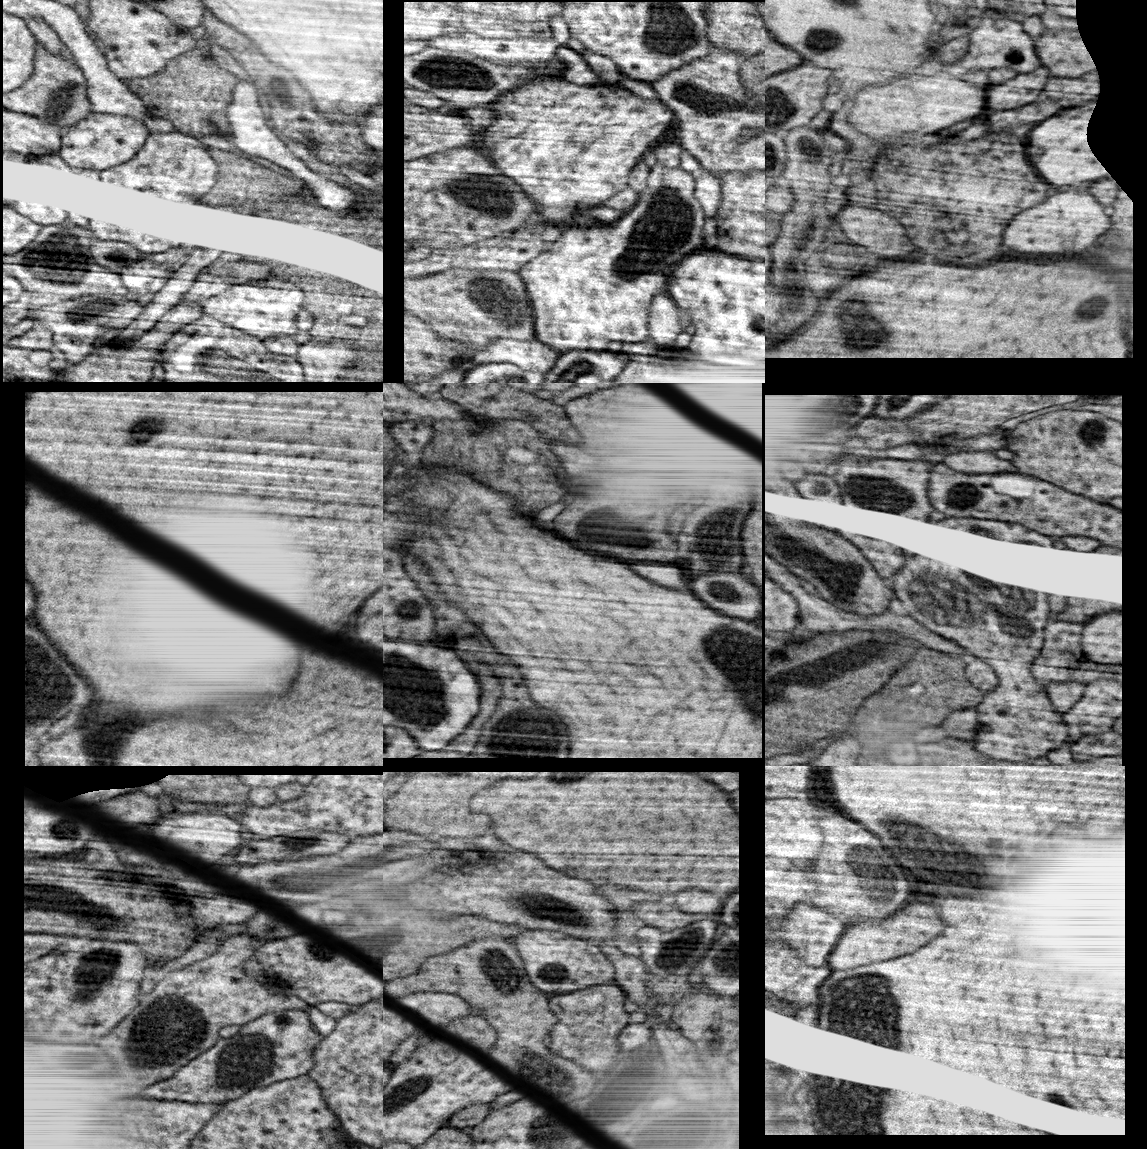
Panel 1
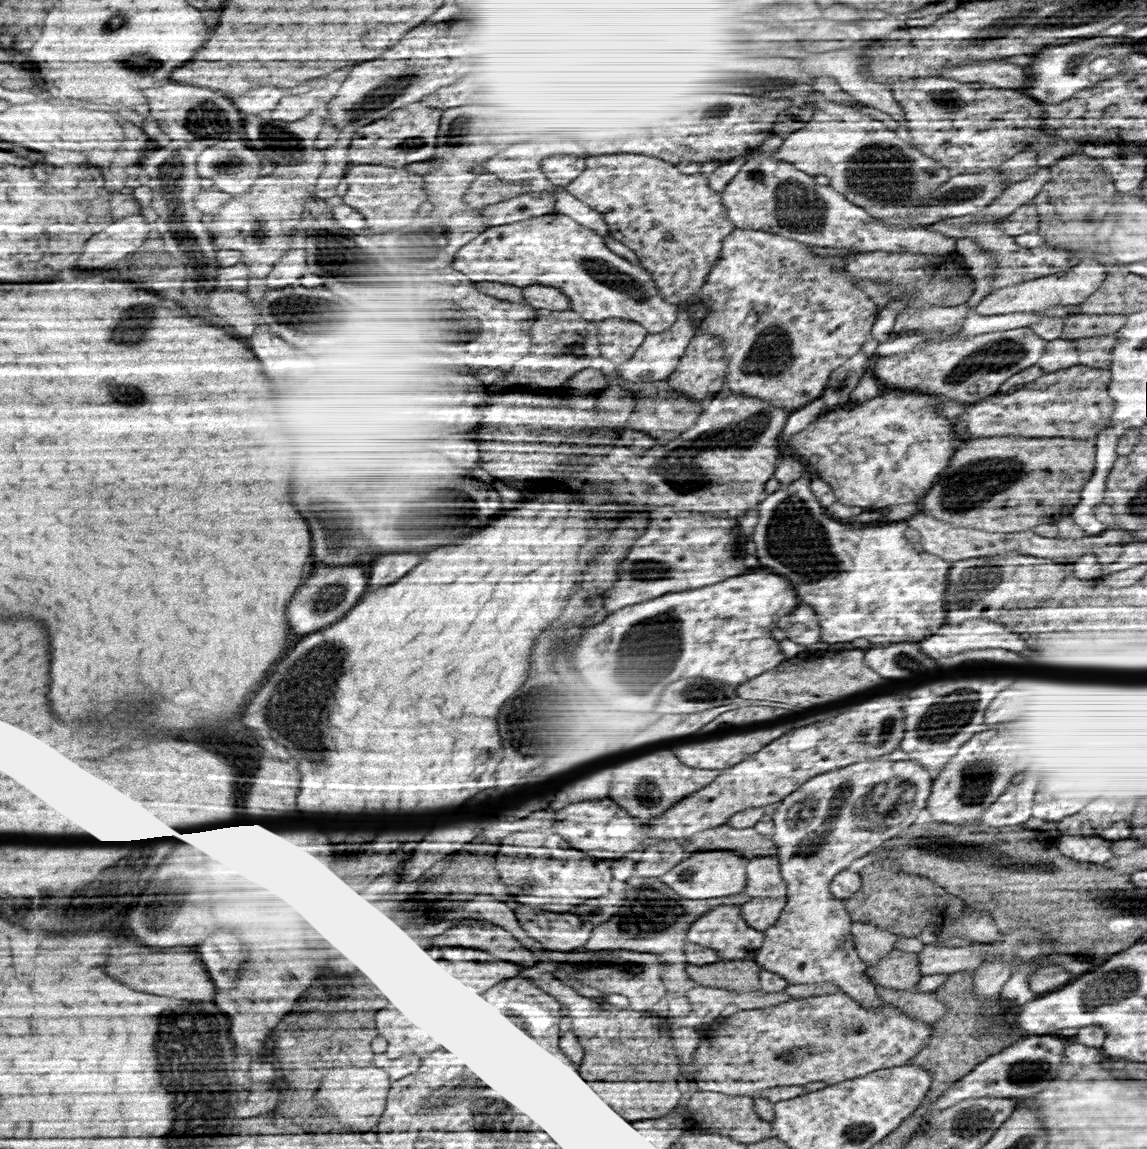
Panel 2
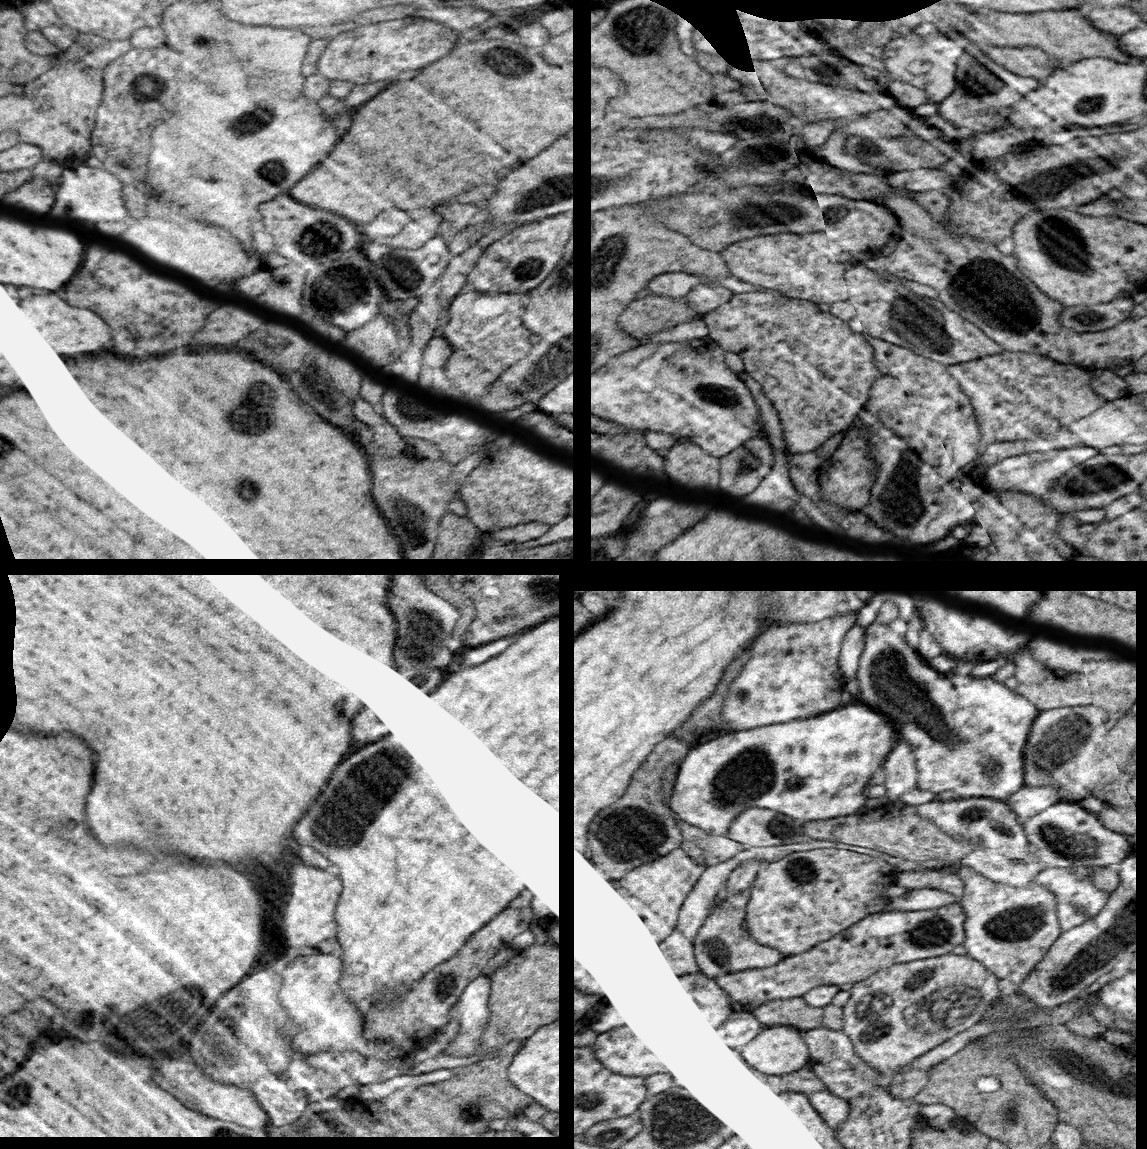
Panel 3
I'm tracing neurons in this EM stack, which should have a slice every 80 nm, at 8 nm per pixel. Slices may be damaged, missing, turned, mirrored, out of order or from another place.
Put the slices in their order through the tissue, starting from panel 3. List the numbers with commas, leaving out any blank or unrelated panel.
3, 1, 2

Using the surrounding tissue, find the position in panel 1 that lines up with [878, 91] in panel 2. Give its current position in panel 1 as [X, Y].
[168, 944]

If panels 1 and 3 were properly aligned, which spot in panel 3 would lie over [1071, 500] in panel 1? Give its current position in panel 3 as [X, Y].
[824, 946]

